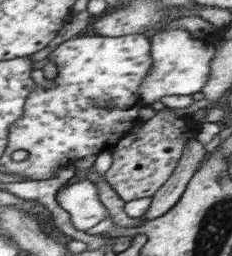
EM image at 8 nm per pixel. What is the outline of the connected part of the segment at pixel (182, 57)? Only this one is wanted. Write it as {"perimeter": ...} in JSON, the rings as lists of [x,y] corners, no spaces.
{"perimeter":[[[182,28],[160,30],[149,40],[152,42],[153,63],[140,86],[140,99],[144,105],[158,102],[164,96],[191,96],[202,90],[208,78],[208,67],[215,52],[214,46],[191,38],[189,33]]]}

